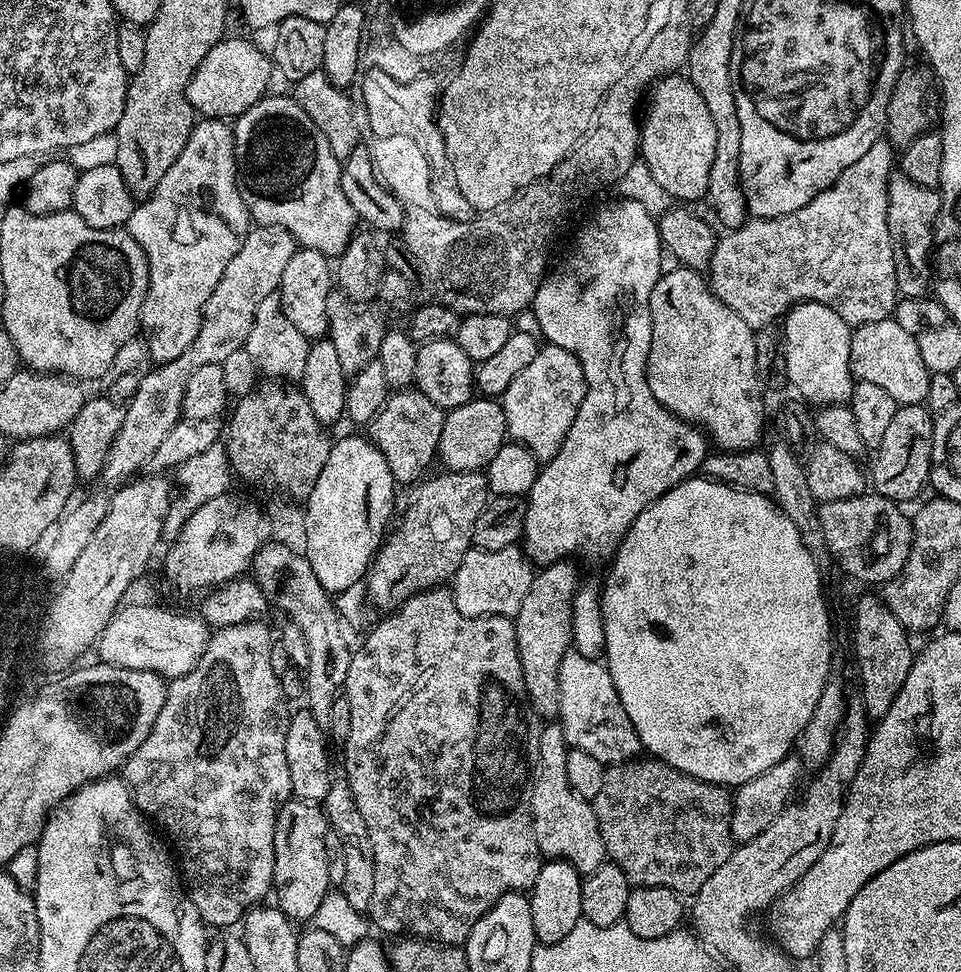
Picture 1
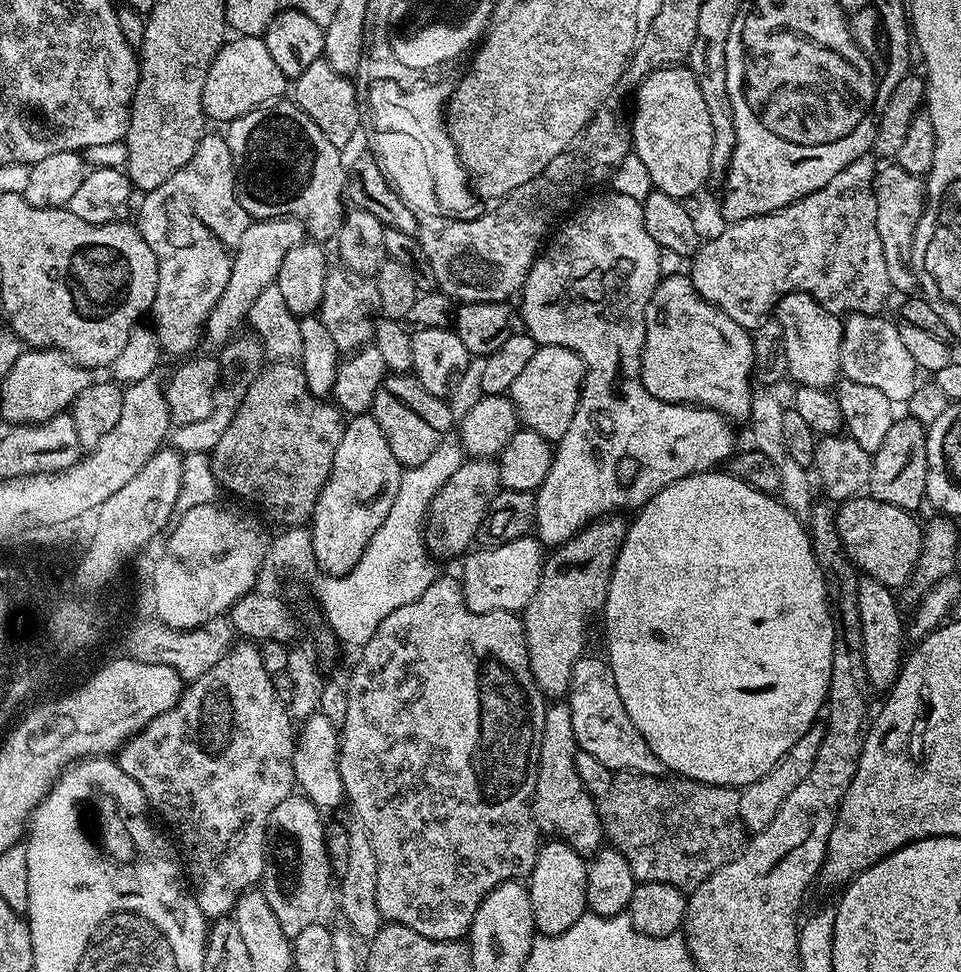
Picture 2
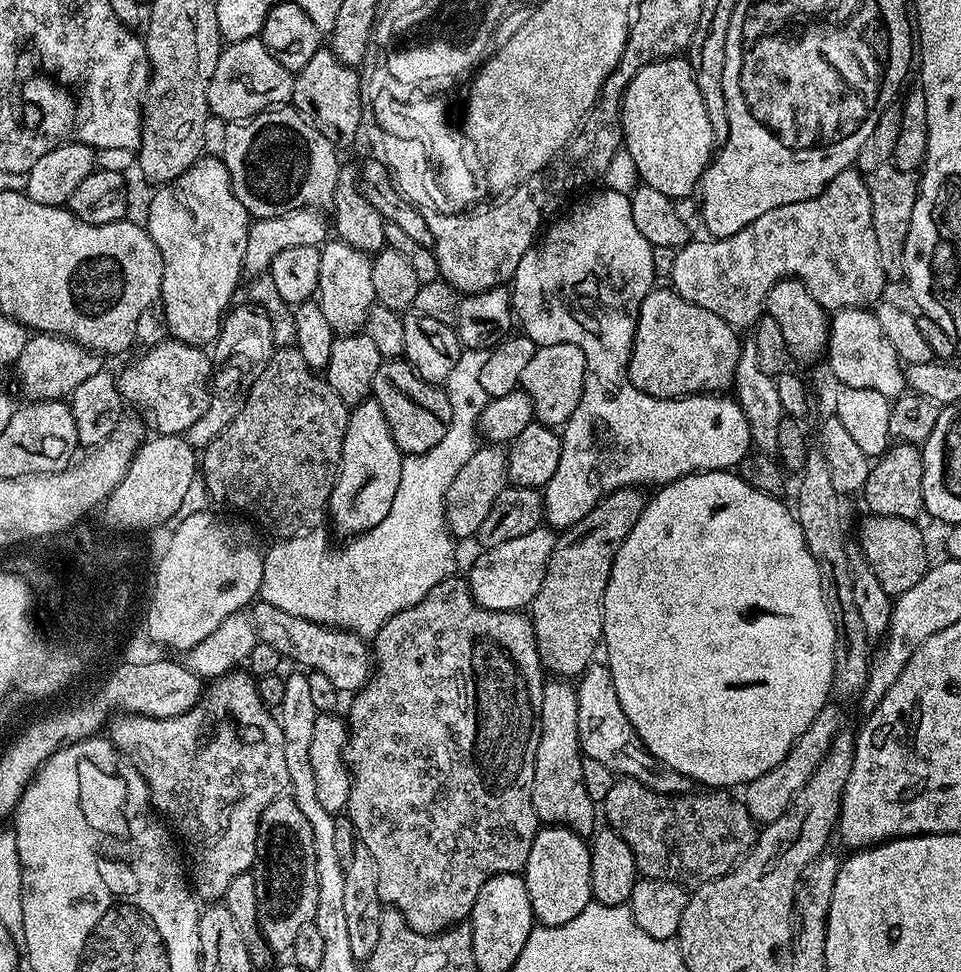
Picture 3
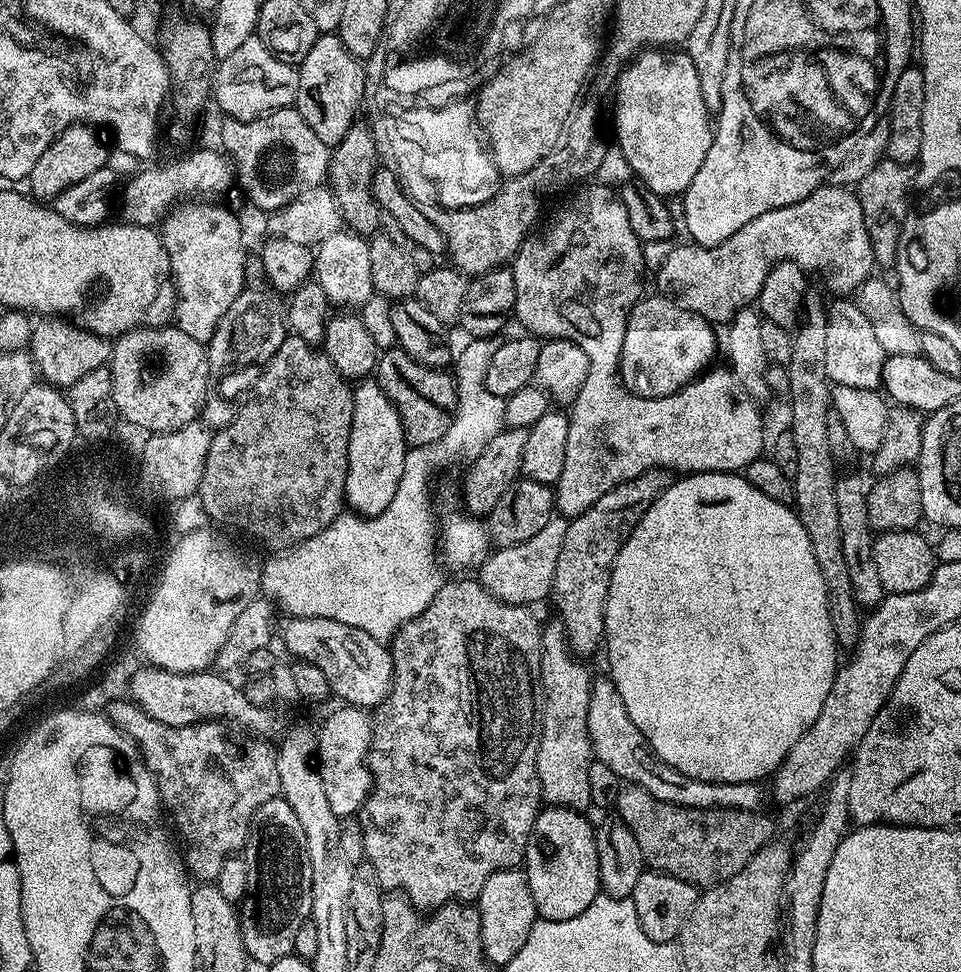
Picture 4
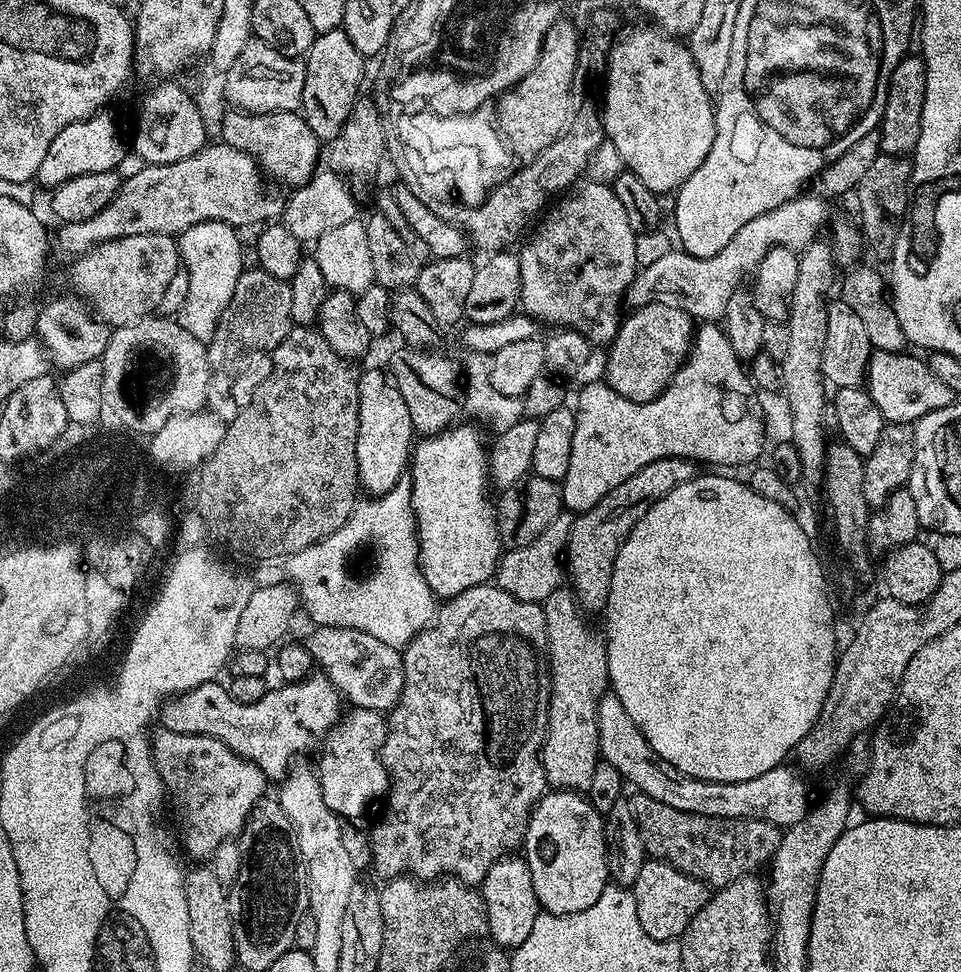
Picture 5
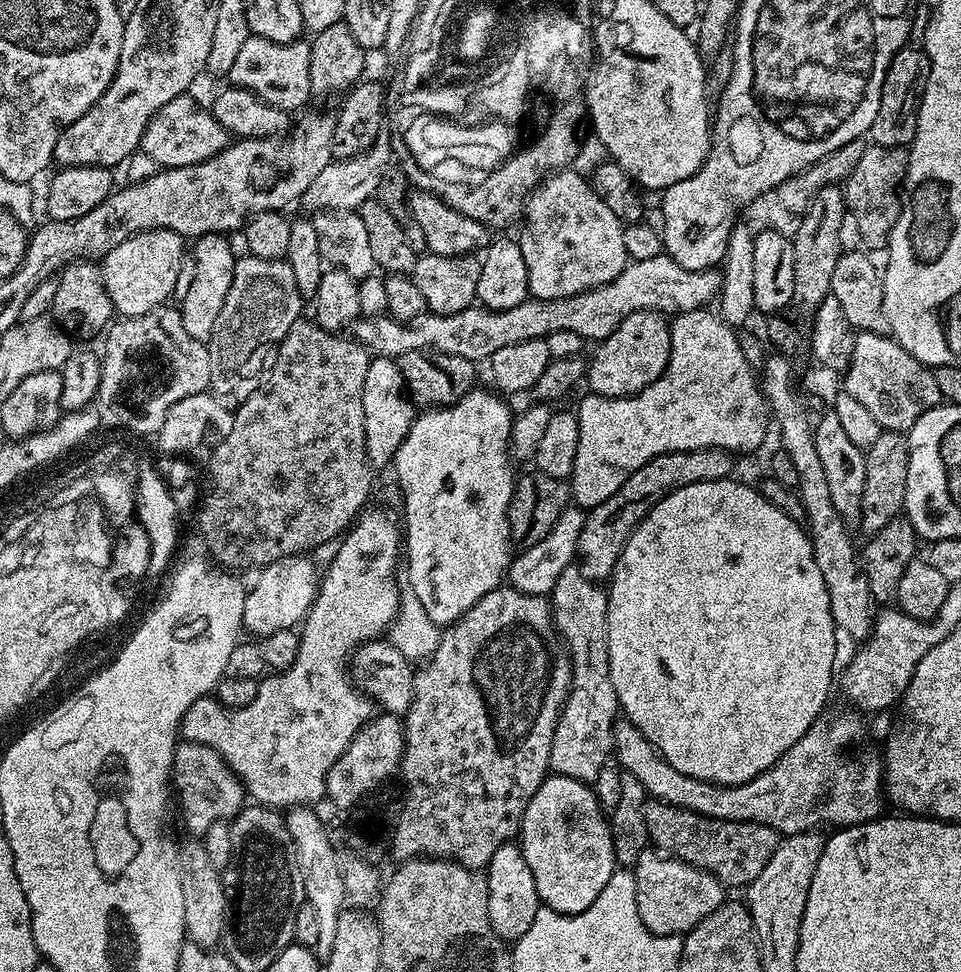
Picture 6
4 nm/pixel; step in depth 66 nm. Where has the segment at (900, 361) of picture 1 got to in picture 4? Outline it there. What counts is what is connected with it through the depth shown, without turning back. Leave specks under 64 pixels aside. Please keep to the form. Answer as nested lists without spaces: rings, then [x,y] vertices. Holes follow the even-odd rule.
[[[836,298],[827,305],[826,374],[833,385],[852,386],[863,390],[879,389],[886,354],[866,314],[848,298]]]

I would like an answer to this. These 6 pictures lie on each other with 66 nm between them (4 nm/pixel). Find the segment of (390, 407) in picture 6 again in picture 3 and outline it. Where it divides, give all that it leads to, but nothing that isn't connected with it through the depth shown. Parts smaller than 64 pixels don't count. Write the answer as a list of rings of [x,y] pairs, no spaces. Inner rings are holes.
[[[375,398],[355,405],[348,413],[340,473],[336,475],[336,485],[328,503],[328,516],[336,523],[338,531],[348,532],[346,534],[366,532],[386,518],[402,478],[403,460],[404,456],[390,434],[386,414],[382,414],[382,406]]]

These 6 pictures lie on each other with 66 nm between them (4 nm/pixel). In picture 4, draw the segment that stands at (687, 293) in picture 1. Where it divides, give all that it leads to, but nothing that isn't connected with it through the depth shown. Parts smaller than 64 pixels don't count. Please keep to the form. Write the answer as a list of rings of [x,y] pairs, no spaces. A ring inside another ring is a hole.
[[[663,294],[655,295],[645,295],[633,306],[620,355],[621,365],[632,364],[631,391],[649,398],[669,396],[684,388],[701,375],[716,356],[717,329],[675,300]]]

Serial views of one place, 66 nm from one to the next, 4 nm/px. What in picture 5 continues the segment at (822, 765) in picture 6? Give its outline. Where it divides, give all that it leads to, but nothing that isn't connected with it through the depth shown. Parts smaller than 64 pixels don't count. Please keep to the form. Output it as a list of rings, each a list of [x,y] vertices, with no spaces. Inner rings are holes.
[[[611,690],[605,692],[598,702],[598,742],[603,760],[610,762],[610,766],[616,767],[618,774],[622,774],[631,787],[633,784],[637,788],[635,790],[637,793],[654,798],[654,802],[674,806],[674,810],[682,810],[686,814],[706,814],[710,818],[722,818],[723,820],[726,818],[769,820],[771,824],[787,826],[802,819],[810,807],[807,782],[794,769],[788,768],[787,763],[780,764],[774,770],[766,770],[766,774],[758,774],[758,778],[746,778],[746,782],[710,782],[682,774],[674,766],[670,766],[670,762],[661,758],[650,746],[650,742],[646,742],[642,730],[638,730],[638,726],[634,726],[630,714],[626,714],[622,702],[618,702],[618,698]]]

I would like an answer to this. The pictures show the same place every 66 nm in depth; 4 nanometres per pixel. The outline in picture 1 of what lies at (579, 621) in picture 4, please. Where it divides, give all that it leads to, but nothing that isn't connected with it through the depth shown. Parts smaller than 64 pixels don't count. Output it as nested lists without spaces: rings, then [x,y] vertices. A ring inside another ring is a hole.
[[[571,559],[556,560],[553,564],[545,564],[532,577],[530,590],[526,590],[526,598],[522,598],[522,606],[514,617],[516,637],[518,638],[518,658],[522,662],[522,678],[526,682],[526,694],[532,703],[532,709],[541,721],[552,722],[560,714],[560,667],[562,658],[573,647],[572,642],[572,607],[582,579],[576,573]]]

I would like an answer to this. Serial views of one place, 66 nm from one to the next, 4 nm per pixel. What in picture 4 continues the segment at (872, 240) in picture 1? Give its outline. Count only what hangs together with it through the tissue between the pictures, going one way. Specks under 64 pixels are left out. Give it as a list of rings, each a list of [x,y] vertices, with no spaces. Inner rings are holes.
[[[848,186],[819,188],[814,190],[814,194],[802,198],[802,202],[794,202],[794,206],[770,210],[770,214],[754,218],[754,222],[746,222],[738,234],[730,234],[730,238],[718,246],[704,248],[701,244],[685,242],[681,248],[680,245],[673,247],[670,258],[666,258],[666,262],[655,269],[654,276],[660,287],[657,289],[663,295],[706,318],[709,324],[724,326],[738,310],[749,307],[759,297],[766,274],[775,264],[781,264],[784,260],[794,262],[805,274],[817,272],[824,279],[825,286],[836,292],[832,294],[852,294],[861,288],[873,275],[874,261],[859,195]]]

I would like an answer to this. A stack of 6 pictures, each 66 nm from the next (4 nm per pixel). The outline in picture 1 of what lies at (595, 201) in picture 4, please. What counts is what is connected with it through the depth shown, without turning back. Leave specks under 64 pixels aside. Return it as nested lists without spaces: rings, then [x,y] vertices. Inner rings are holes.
[[[616,198],[613,204],[598,209],[581,226],[580,233],[577,234],[576,241],[573,242],[572,249],[568,252],[568,257],[557,268],[555,265],[545,275],[544,280],[538,286],[536,297],[532,299],[530,312],[536,315],[536,324],[540,327],[541,332],[539,332],[539,335],[547,343],[558,346],[562,350],[570,350],[578,358],[578,362],[584,371],[584,383],[586,385],[582,406],[566,434],[564,445],[558,450],[558,454],[553,460],[547,461],[541,467],[534,486],[528,491],[526,497],[528,509],[526,510],[522,547],[524,555],[532,561],[533,565],[543,566],[553,564],[556,560],[566,560],[575,557],[575,552],[581,552],[584,556],[611,557],[619,548],[620,541],[630,530],[634,518],[638,518],[638,514],[642,514],[642,510],[646,510],[646,506],[650,506],[659,496],[666,494],[671,488],[681,484],[682,481],[695,477],[701,471],[705,456],[709,455],[709,437],[697,425],[684,420],[681,416],[677,416],[675,412],[666,410],[660,405],[654,398],[654,394],[650,394],[650,386],[644,373],[648,361],[648,351],[650,350],[650,334],[652,333],[652,319],[648,307],[650,306],[650,294],[662,275],[660,270],[661,251],[662,245],[657,217],[648,212],[646,206],[641,206],[638,202]]]

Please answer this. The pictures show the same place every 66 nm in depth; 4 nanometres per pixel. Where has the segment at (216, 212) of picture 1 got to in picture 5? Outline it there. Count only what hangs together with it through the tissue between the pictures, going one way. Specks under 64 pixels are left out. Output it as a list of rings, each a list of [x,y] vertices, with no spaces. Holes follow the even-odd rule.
[[[207,220],[190,226],[178,236],[180,262],[190,280],[178,319],[180,325],[204,345],[208,345],[214,338],[214,330],[218,330],[218,322],[226,306],[230,306],[230,298],[234,298],[234,286],[238,286],[238,278],[244,273],[240,235],[237,229],[226,222]]]

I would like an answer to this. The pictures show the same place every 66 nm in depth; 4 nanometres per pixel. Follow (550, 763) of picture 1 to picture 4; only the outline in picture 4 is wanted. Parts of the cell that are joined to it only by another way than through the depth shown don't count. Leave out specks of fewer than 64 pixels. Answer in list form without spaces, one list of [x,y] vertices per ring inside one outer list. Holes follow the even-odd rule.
[[[552,618],[549,624],[545,623],[540,633],[540,691],[542,693],[542,699],[540,701],[540,745],[538,746],[538,758],[536,759],[536,773],[538,774],[540,794],[543,803],[557,808],[588,810],[588,808],[591,809],[593,807],[593,802],[590,798],[590,766],[592,765],[594,757],[592,754],[592,743],[588,737],[588,727],[586,726],[586,710],[590,704],[590,690],[592,689],[594,673],[584,664],[587,663],[572,651],[568,643],[568,632],[564,628],[564,623],[558,618]]]

